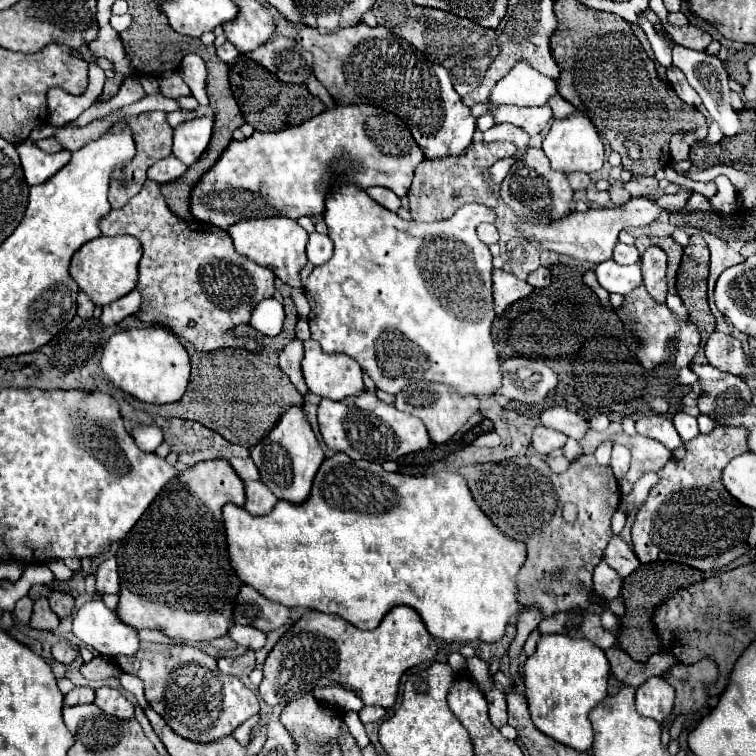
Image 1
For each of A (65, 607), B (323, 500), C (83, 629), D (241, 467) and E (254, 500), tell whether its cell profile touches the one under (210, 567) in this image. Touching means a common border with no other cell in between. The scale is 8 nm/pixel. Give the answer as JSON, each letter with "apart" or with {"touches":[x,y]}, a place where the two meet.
{"A":"apart","B":{"touches":[226,541]},"C":{"touches":[125,622]},"D":{"touches":[235,470]},"E":{"touches":[244,493]}}

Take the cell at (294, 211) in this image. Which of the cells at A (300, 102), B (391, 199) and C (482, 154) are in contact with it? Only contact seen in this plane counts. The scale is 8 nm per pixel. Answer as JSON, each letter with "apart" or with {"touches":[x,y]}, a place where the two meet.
{"A":{"touches":[290,127]},"B":{"touches":[385,187]},"C":{"touches":[413,174]}}

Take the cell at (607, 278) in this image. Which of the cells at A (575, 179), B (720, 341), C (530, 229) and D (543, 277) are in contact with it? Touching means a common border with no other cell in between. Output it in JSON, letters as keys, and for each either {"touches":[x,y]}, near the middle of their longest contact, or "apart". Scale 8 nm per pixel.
{"A":"apart","B":"apart","C":{"touches":[602,261]},"D":"apart"}

